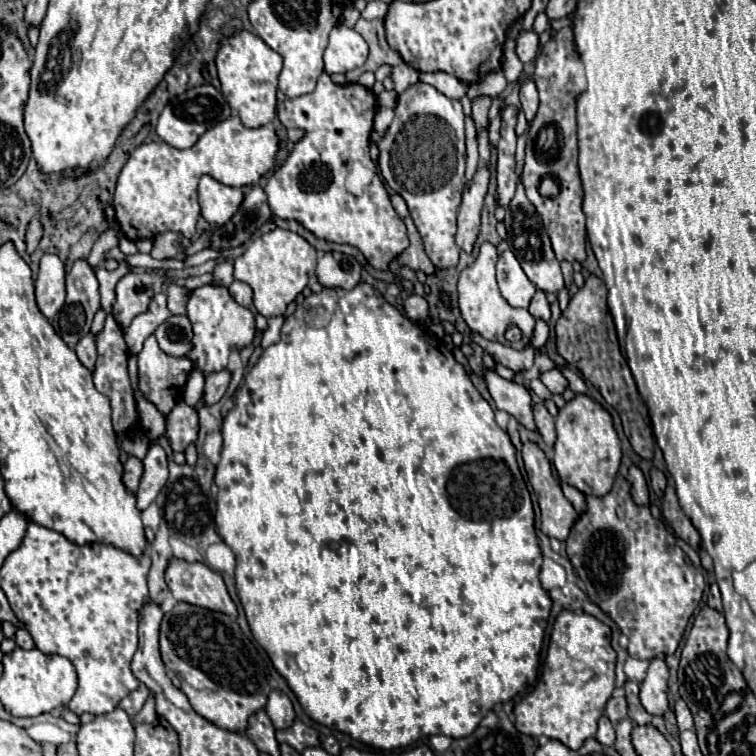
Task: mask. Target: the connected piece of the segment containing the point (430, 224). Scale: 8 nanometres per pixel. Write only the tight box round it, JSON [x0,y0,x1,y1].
[378,83,464,267]

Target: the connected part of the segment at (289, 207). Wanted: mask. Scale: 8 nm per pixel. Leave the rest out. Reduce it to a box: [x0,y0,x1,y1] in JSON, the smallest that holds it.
[266,73,408,269]

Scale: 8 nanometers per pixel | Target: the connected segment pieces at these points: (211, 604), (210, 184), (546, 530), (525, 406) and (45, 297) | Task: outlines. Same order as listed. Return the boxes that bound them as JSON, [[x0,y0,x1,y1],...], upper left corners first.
[[166,559,238,617],[198,175,244,225],[522,441,578,541],[484,367,536,429],[34,255,64,319]]

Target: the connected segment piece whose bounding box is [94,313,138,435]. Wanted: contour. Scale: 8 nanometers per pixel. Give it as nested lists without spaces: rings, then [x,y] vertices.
[[[110,313],[106,315],[104,329],[96,337],[96,345],[98,345],[98,361],[96,361],[96,369],[94,369],[94,387],[110,399],[114,431],[120,435],[120,433],[128,431],[130,427],[134,427],[138,423],[138,413],[136,413],[136,401],[134,401],[134,393],[132,393],[132,387],[130,387],[128,371],[126,371],[128,347],[126,347],[126,341],[122,337],[120,325],[116,325],[116,321]]]

